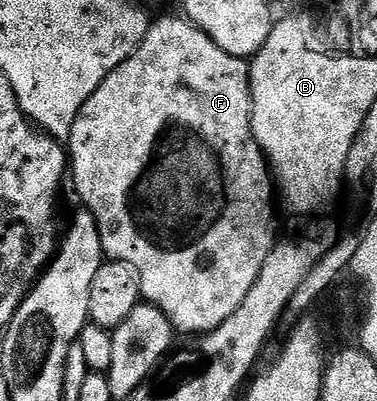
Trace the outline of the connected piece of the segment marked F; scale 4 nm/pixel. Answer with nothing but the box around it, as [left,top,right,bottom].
[66,16,274,335]

